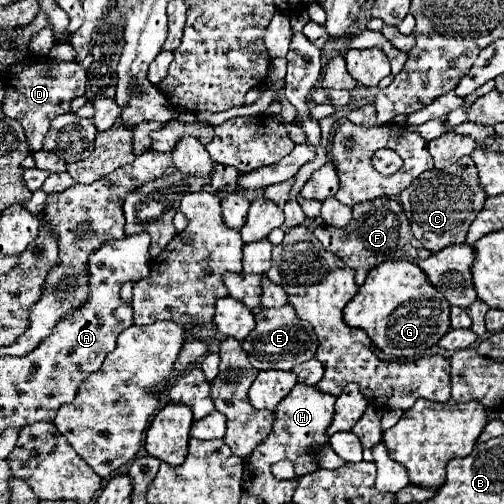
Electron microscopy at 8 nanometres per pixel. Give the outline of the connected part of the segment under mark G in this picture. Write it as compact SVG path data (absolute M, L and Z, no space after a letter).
M388 260L368 272L358 294L344 308L344 322L350 328L364 330L372 344L390 358L412 360L432 348L450 330L448 312L450 304L428 284L428 278L416 264Z

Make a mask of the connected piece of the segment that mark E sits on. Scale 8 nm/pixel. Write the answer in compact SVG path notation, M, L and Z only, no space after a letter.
M290 304L276 310L260 310L254 318L256 328L242 342L242 348L256 370L292 370L296 364L312 360L316 356L316 332L308 322L296 316Z

